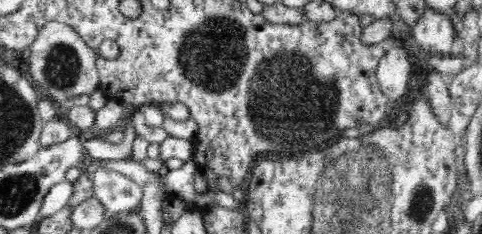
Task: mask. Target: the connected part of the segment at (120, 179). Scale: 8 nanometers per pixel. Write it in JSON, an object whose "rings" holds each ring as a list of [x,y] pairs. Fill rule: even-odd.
{"rings":[[[97,170],[90,174],[94,197],[108,214],[116,215],[140,207],[143,188],[114,170]]]}

